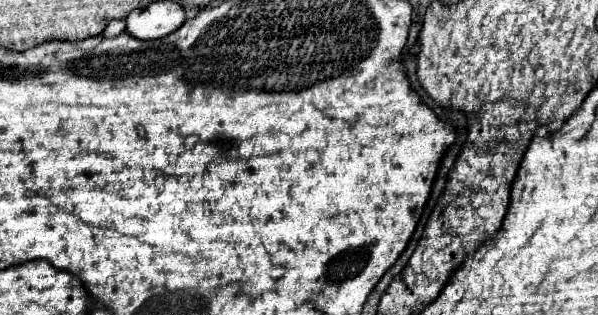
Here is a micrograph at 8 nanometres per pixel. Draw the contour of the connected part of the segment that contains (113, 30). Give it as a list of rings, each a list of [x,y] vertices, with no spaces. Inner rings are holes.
[[[110,21],[102,33],[102,37],[106,39],[112,39],[112,37],[118,37],[122,31],[126,29],[126,23],[124,21]]]

